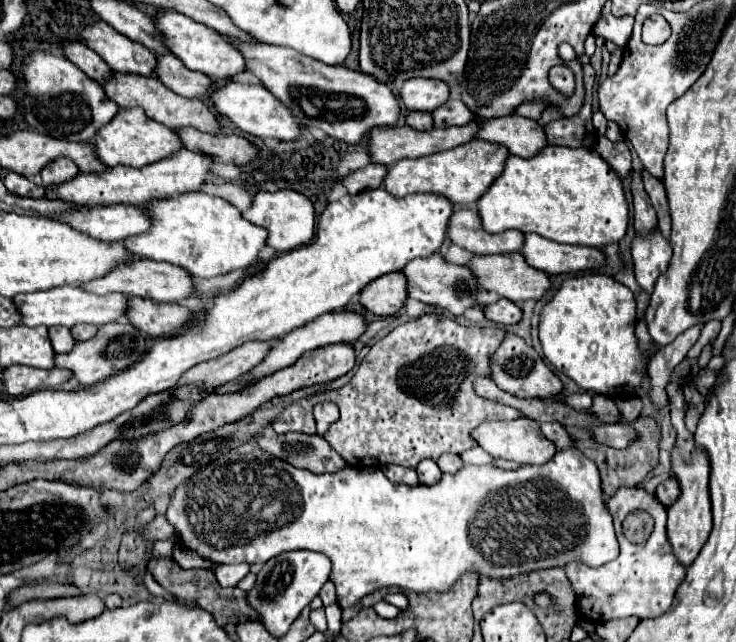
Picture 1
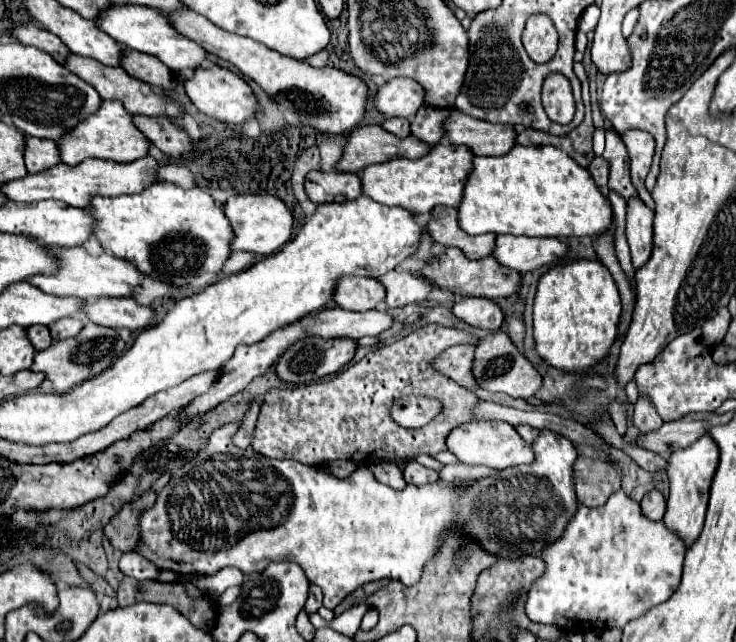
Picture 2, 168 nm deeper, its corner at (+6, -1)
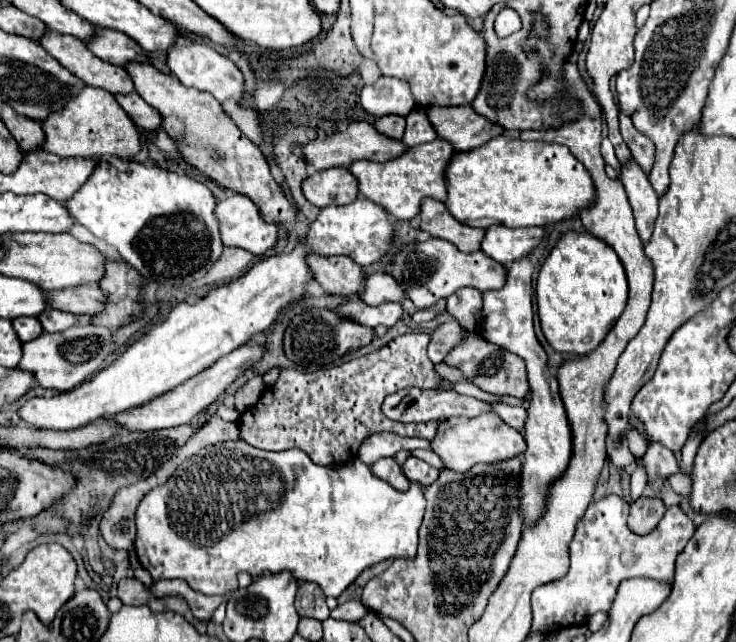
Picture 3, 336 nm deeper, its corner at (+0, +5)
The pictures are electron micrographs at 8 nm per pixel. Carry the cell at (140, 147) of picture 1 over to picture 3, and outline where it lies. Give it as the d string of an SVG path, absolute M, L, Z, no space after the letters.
M85 87L73 97L63 111L49 115L43 123L47 143L45 151L59 157L103 157L103 155L137 155L141 151L141 133L131 117L119 107L117 99L103 91Z

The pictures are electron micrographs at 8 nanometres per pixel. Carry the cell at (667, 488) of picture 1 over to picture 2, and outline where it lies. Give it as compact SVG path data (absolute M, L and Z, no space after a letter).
M657 489L649 491L649 493L641 499L639 505L641 505L643 517L647 517L647 519L651 519L651 521L661 521L663 515L665 515L665 509L667 509L665 497L663 497Z

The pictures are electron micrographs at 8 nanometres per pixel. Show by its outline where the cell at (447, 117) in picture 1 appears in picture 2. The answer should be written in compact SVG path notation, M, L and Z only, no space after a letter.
M423 105L411 119L411 135L417 137L419 141L425 141L431 147L437 145L443 137L441 123L447 115L449 115L449 109L441 111L441 109L429 109L427 105Z

